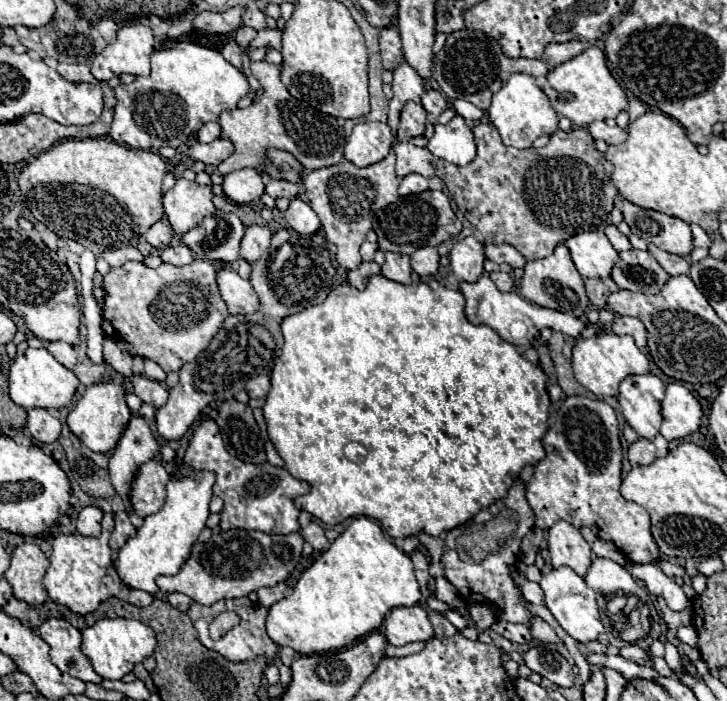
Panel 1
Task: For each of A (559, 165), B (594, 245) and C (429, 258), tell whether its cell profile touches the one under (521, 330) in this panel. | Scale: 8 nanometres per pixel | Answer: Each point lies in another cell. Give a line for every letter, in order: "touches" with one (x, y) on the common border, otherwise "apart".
A: apart
B: apart
C: apart

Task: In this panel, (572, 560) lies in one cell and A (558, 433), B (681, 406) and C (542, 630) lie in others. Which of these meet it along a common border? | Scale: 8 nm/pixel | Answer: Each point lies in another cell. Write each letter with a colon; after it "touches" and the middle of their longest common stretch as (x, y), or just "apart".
A: touches (567, 521)
B: apart
C: apart

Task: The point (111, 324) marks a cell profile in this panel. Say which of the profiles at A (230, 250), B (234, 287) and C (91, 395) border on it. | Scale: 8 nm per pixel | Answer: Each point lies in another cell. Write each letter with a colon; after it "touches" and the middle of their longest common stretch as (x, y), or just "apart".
A: touches (203, 258)
B: touches (220, 295)
C: apart

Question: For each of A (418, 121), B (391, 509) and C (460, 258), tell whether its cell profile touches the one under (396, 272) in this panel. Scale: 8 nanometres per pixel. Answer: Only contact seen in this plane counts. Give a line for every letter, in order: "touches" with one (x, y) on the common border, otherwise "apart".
A: apart
B: touches (393, 280)
C: apart

